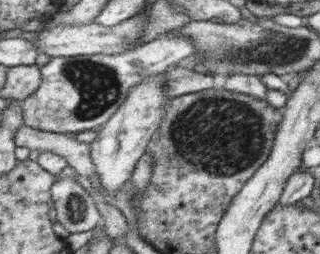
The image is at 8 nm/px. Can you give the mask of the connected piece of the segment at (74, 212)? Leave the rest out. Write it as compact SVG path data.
M57 178L52 184L51 196L56 220L70 234L93 230L101 222L93 197L74 178Z

